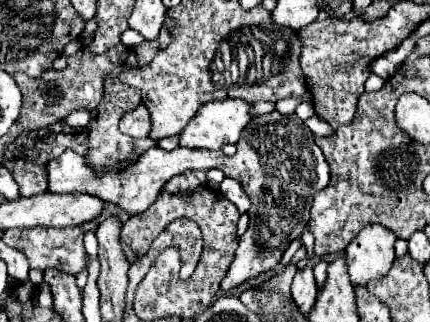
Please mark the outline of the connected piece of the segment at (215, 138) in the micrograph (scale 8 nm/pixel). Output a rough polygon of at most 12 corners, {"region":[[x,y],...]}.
{"region":[[244,100],[204,104],[180,146],[220,150],[252,120]]}

